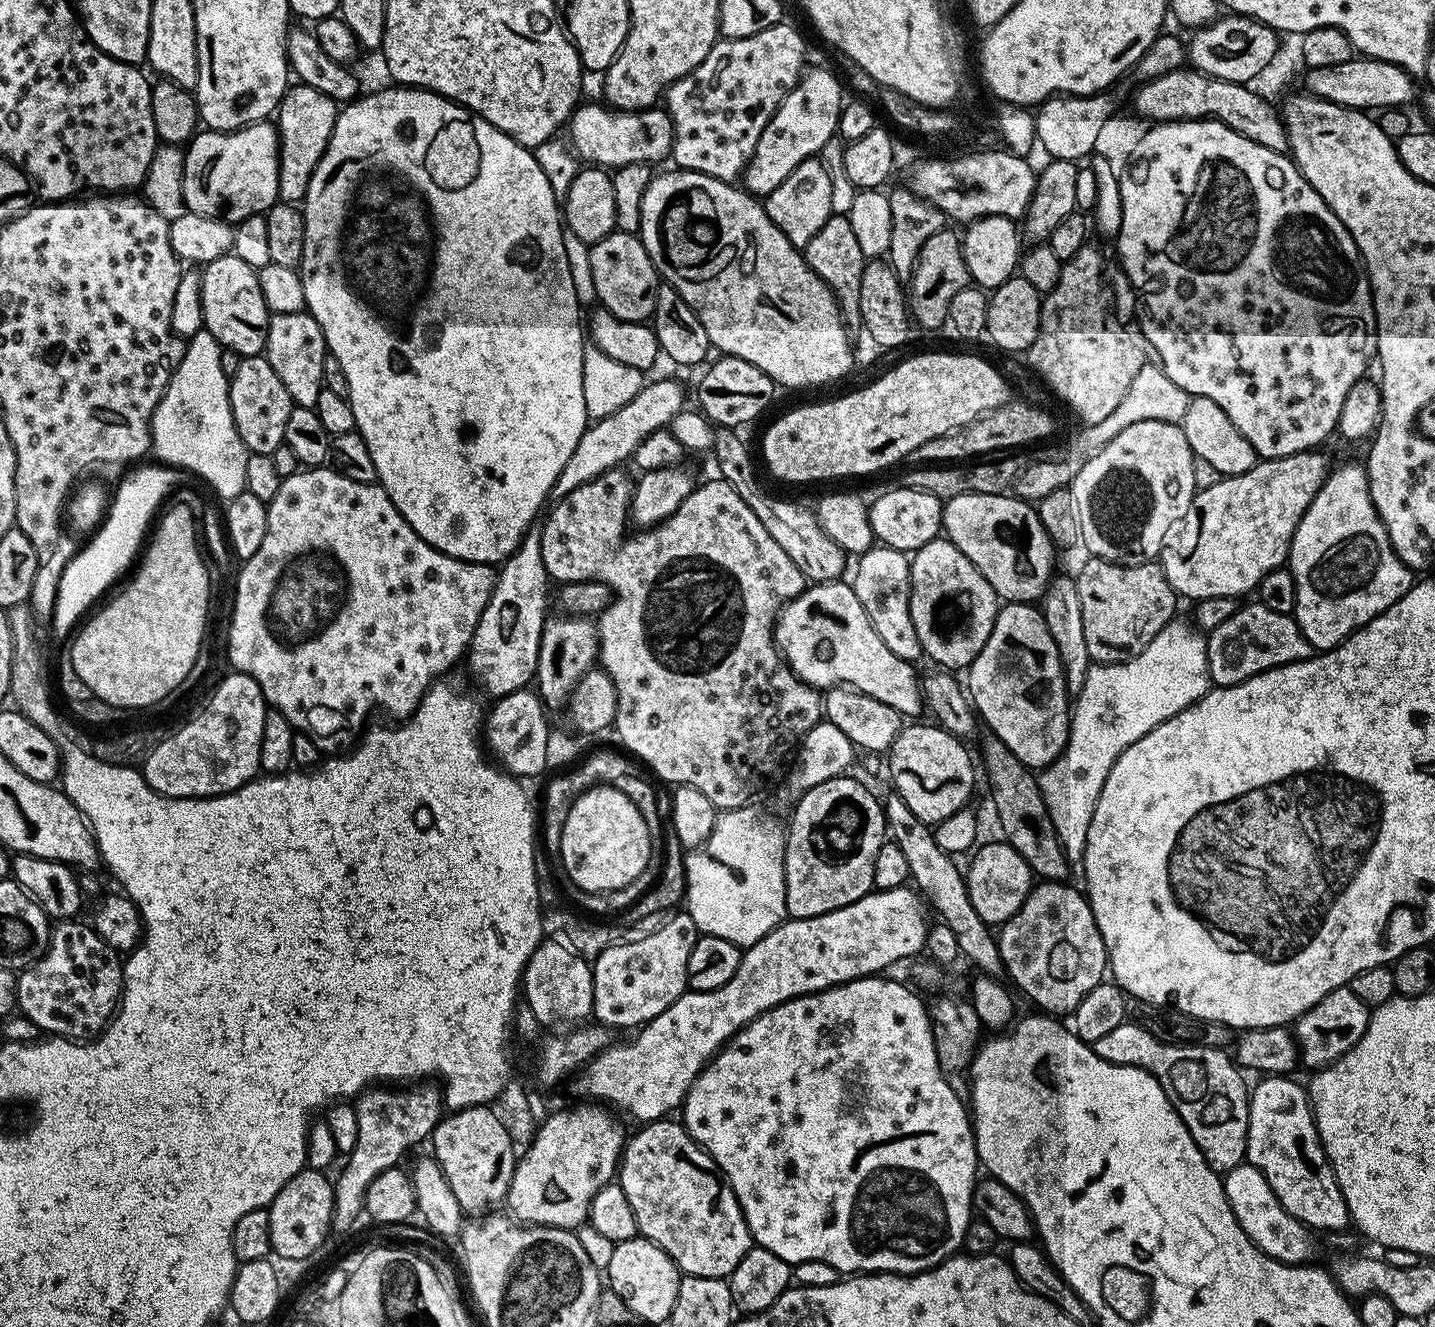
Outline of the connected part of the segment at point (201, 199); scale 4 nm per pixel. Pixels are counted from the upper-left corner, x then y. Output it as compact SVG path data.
M257 122L235 132L213 132L200 130L187 141L184 152L184 208L199 216L223 218L229 222L239 222L248 216L267 213L280 195L280 149L278 132L271 123Z

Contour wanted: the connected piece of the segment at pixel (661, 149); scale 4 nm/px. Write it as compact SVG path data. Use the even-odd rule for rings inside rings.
M581 103L570 117L573 144L571 147L578 153L581 161L589 160L592 163L589 165L615 170L624 168L627 164L652 166L655 165L655 160L671 153L672 118L667 111L621 112L609 110L603 103L600 104Z

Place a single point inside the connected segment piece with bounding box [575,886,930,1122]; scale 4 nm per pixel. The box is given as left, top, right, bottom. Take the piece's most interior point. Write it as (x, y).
(648, 1077)

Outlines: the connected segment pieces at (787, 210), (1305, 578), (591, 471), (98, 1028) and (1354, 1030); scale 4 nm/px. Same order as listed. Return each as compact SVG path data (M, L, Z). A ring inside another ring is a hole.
M820 158L803 160L777 188L763 197L766 214L786 234L797 250L802 250L822 230L822 226L834 214L832 208L832 176L824 169Z
M1344 464L1329 471L1324 485L1302 514L1288 546L1286 568L1296 584L1294 619L1313 649L1327 650L1341 644L1347 636L1382 614L1405 596L1414 583L1413 569L1403 564L1392 549L1386 526L1372 501L1368 474L1356 464Z
M656 380L652 385L649 383L641 389L638 402L627 409L628 421L625 424L616 414L607 419L597 419L582 434L578 446L574 446L574 454L570 454L566 466L562 466L562 474L558 474L552 487L552 496L556 498L568 496L593 476L601 476L602 473L615 469L619 465L616 464L619 460L624 460L627 456L629 459L635 453L641 439L649 432L659 432L665 426L671 425L685 407L683 404L684 394L678 381ZM652 404L656 405L652 408Z
M73 918L57 923L48 937L48 949L40 959L23 969L15 977L15 982L16 1008L30 1018L30 1022L37 1024L41 1033L83 1042L99 1036L108 1027L124 991L124 966L121 953L111 948L95 928L80 922Z
M1345 986L1326 994L1322 1002L1306 1010L1300 1019L1295 1021L1294 1035L1300 1047L1300 1058L1312 1070L1327 1068L1342 1054L1346 1054L1366 1034L1370 1009L1354 995L1351 986Z

